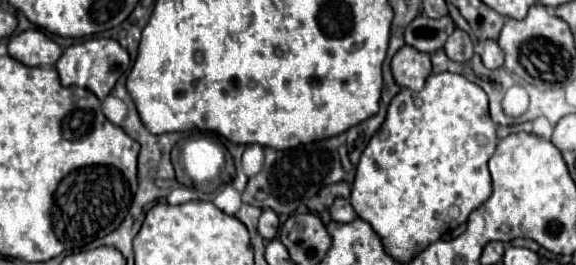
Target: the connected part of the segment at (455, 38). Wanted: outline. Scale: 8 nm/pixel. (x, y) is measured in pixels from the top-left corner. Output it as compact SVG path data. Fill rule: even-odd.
M457 28L445 42L445 52L455 62L467 62L473 56L473 42L467 32Z

